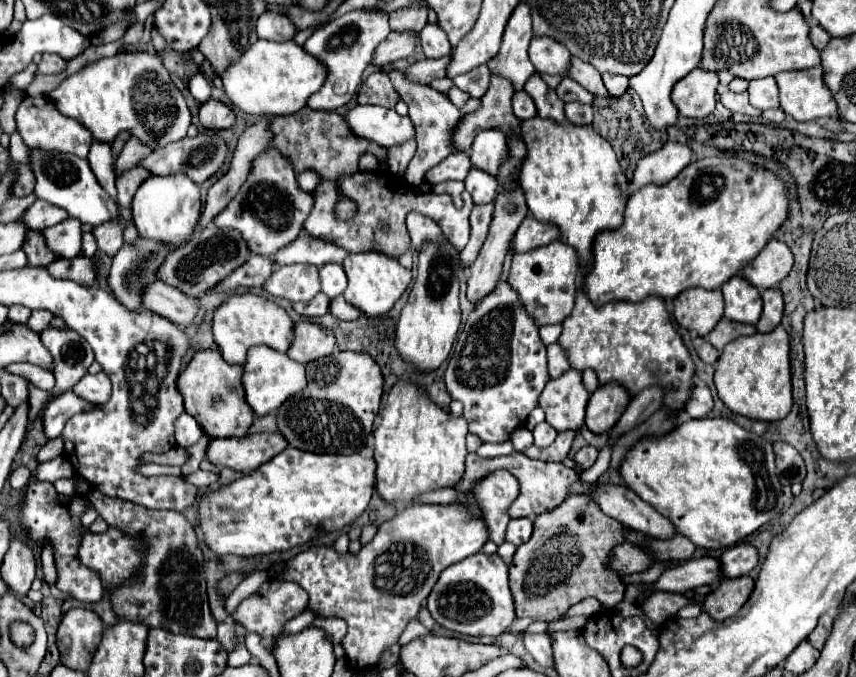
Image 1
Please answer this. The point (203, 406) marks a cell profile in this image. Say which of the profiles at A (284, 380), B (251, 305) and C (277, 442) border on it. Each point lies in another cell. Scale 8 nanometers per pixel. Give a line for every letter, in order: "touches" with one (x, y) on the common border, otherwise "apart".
A: touches (244, 392)
B: touches (226, 360)
C: touches (231, 436)

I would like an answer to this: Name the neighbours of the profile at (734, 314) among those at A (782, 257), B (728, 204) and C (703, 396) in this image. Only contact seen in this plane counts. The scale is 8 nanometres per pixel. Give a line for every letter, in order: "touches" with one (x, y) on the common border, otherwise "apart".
A: touches (750, 283)
B: touches (730, 278)
C: apart

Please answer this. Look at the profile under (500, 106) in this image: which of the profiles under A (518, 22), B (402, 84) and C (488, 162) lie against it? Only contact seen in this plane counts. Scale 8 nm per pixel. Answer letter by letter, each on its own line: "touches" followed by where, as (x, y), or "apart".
A: touches (506, 80)
B: touches (454, 132)
C: touches (485, 130)

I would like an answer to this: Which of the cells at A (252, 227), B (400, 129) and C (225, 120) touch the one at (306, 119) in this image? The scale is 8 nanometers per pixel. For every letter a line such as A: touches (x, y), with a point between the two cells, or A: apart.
A: touches (286, 156)
B: touches (362, 137)
C: apart

